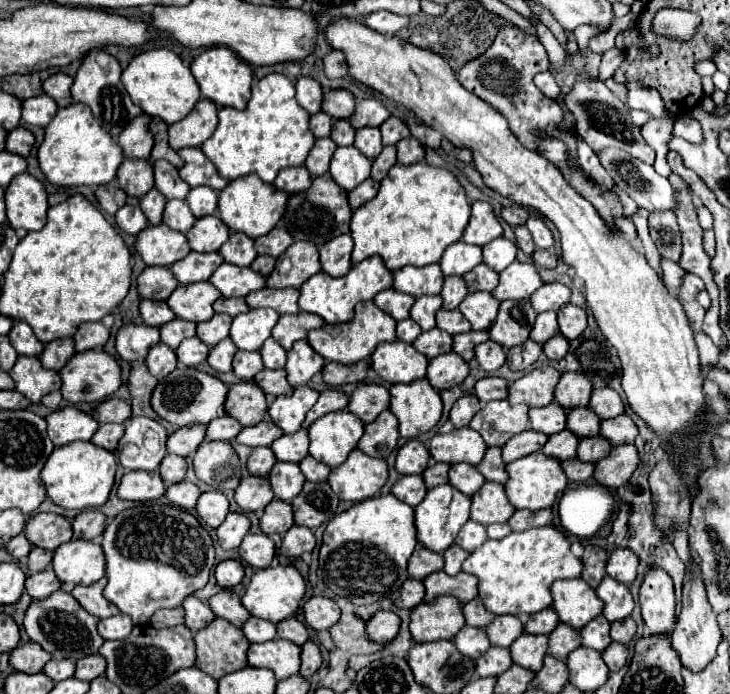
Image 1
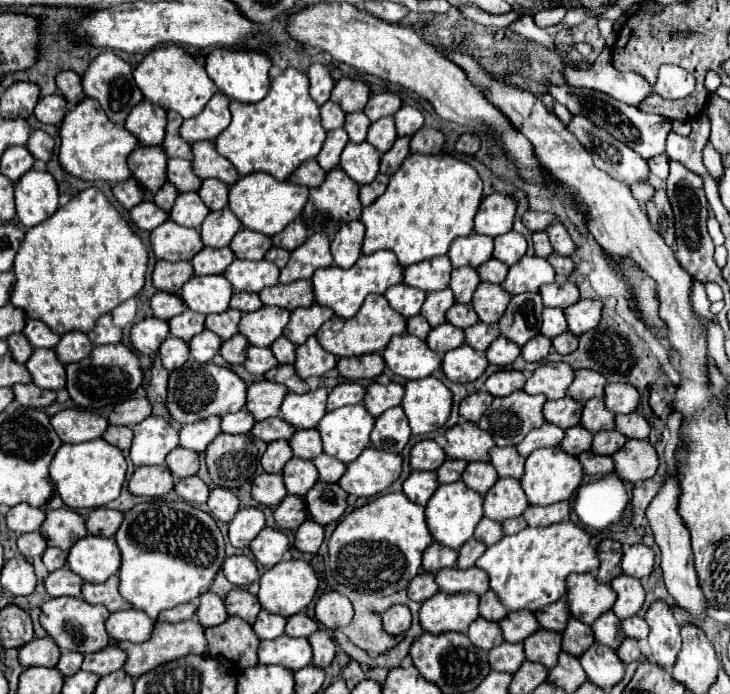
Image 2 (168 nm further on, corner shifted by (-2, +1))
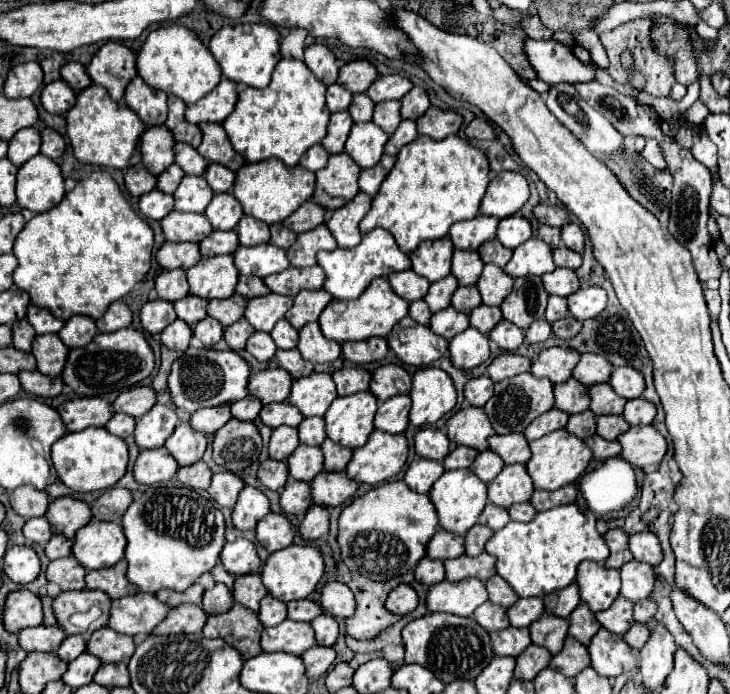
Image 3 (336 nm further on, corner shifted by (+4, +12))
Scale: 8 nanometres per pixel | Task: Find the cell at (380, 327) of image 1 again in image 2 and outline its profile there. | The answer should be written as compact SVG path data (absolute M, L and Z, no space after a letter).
M369 295L361 309L357 311L355 317L351 319L341 319L333 317L329 319L319 331L317 331L317 341L321 347L337 357L361 357L367 353L379 353L385 349L389 339L393 335L405 333L405 319L393 311L383 295Z

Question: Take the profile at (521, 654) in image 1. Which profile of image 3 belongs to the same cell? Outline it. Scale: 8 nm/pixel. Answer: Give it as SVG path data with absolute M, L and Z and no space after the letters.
M543 614L539 620L535 620L531 626L531 640L543 648L547 648L551 654L559 654L563 648L563 640L567 638L569 620Z

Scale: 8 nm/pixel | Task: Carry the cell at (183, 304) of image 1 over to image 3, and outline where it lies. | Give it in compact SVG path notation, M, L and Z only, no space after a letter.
M203 256L187 270L191 294L201 298L229 298L235 292L239 272L233 256Z

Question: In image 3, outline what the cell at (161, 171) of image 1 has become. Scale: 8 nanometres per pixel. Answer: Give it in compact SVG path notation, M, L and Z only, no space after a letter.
M177 142L175 144L175 162L185 170L185 174L203 174L209 166L209 160L203 158L193 146Z

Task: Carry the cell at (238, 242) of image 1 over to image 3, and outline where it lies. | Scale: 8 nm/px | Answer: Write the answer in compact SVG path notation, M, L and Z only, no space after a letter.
M243 216L237 224L241 246L257 246L269 242L269 226L253 216Z

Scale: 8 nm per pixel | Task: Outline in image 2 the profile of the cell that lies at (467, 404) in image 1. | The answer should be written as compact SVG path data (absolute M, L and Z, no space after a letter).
M485 391L485 393L473 393L469 397L465 397L459 405L459 415L465 419L465 421L479 421L481 415L485 413L485 409L491 405L493 397Z

